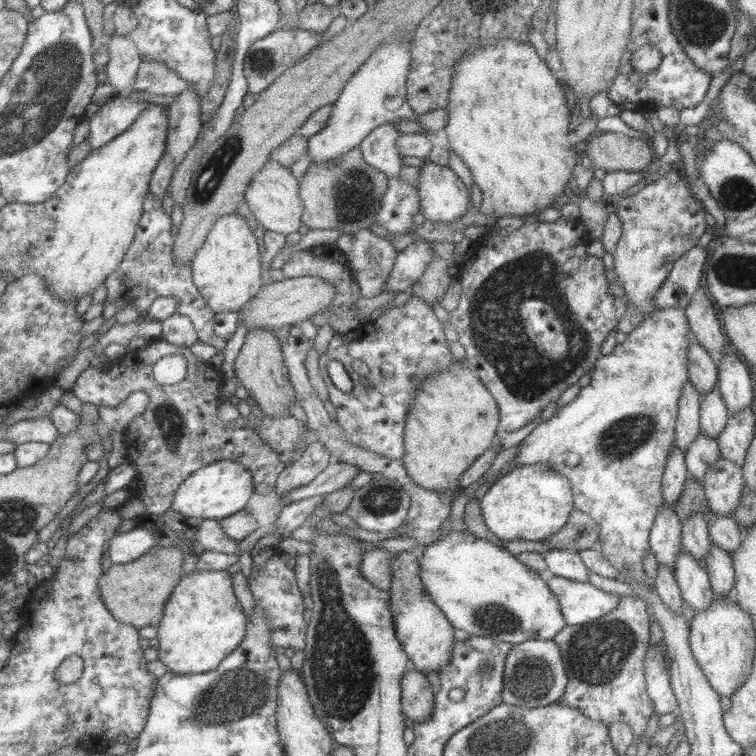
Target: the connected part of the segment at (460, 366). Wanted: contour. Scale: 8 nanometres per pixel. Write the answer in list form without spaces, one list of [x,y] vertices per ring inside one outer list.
[[[465,362],[454,363],[440,373],[434,373],[418,387],[416,400],[412,401],[412,409],[408,415],[407,449],[403,460],[412,481],[433,492],[461,491],[459,479],[466,470],[470,469],[476,458],[492,448],[499,425],[500,411],[496,399]]]

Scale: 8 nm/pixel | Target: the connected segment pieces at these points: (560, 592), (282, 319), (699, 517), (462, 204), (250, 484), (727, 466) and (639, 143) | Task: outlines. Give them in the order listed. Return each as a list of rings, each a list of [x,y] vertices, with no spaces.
[[[548,575],[546,583],[558,598],[568,625],[583,625],[600,619],[616,609],[621,600],[616,594],[609,594],[589,582]]]
[[[286,277],[282,281],[265,284],[260,294],[240,310],[240,320],[252,329],[282,329],[300,325],[304,320],[323,315],[338,296],[338,287],[322,277]]]
[[[692,514],[685,520],[681,529],[683,549],[706,565],[706,555],[713,543],[709,536],[709,520],[704,514]]]
[[[429,157],[420,168],[422,173],[416,186],[423,216],[432,222],[457,225],[472,201],[464,180],[456,176],[456,171],[448,165],[441,166],[430,161]]]
[[[226,459],[212,463],[192,475],[178,490],[172,510],[190,517],[222,521],[243,512],[248,507],[248,502],[252,500],[254,492],[257,492],[255,475],[245,464]]]
[[[722,457],[714,468],[708,468],[701,484],[712,513],[729,516],[736,510],[745,488],[742,468],[743,466]]]
[[[621,133],[593,135],[587,147],[586,152],[593,162],[593,167],[610,172],[618,170],[638,172],[647,168],[657,158],[651,142]]]

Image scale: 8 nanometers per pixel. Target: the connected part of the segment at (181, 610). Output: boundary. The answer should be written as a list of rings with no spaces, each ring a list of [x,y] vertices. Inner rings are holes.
[[[204,570],[190,572],[178,585],[171,602],[168,604],[165,618],[158,628],[161,641],[158,648],[159,659],[165,660],[170,671],[176,674],[204,674],[220,668],[222,662],[243,645],[248,634],[249,619],[236,596],[233,574],[228,570]]]

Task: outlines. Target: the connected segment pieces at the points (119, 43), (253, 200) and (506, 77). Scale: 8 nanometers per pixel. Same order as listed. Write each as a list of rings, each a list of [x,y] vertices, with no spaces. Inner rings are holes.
[[[113,35],[109,48],[112,61],[108,66],[108,81],[119,90],[119,94],[131,92],[145,62],[140,48],[126,36],[118,35]]]
[[[274,159],[270,160],[264,170],[261,170],[247,192],[246,204],[264,224],[268,231],[274,230],[286,236],[300,232],[304,226],[306,202],[302,195],[301,179],[296,178],[291,168]]]
[[[500,40],[492,42],[489,46],[473,48],[471,52],[463,55],[463,58],[457,62],[456,72],[452,73],[452,90],[448,95],[448,123],[445,127],[448,134],[448,140],[452,150],[460,156],[462,162],[468,166],[472,173],[472,180],[476,186],[483,192],[482,204],[479,207],[480,212],[486,217],[494,215],[494,218],[507,216],[522,216],[522,218],[531,218],[537,216],[538,212],[550,207],[554,201],[560,201],[569,192],[569,178],[572,176],[578,152],[575,148],[568,126],[571,121],[572,110],[567,105],[564,86],[558,83],[555,73],[538,56],[538,52],[530,43],[517,42],[516,40]]]

